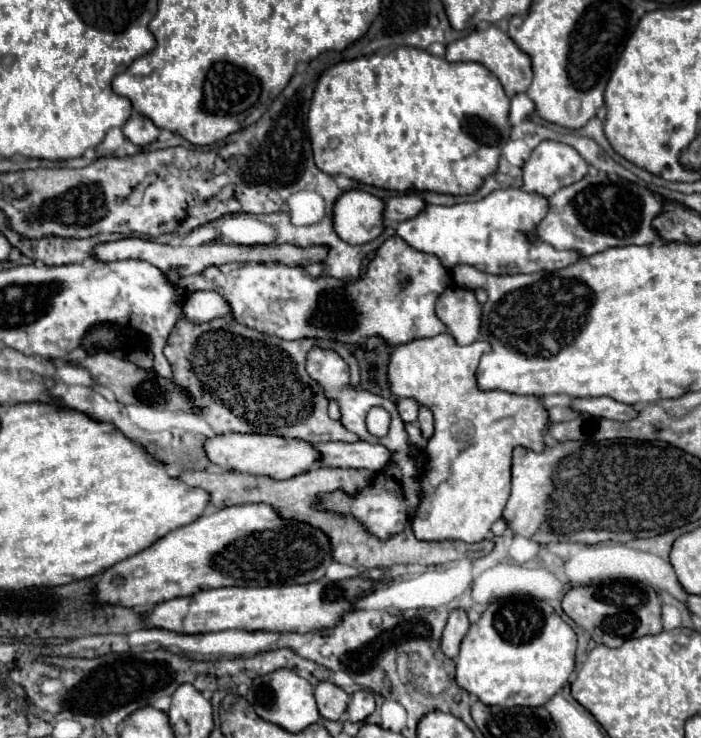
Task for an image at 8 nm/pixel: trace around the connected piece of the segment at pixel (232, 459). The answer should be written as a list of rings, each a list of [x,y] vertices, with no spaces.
[[[226,433],[206,441],[206,453],[212,463],[222,467],[232,467],[238,473],[268,475],[272,479],[290,479],[310,471],[322,463],[322,453],[304,439],[288,439],[278,435],[258,435],[258,433]]]

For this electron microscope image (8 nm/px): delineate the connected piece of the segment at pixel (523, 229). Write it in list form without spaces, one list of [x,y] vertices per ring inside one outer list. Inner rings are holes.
[[[500,189],[474,203],[450,207],[428,205],[418,217],[398,223],[398,235],[416,251],[436,255],[446,269],[466,263],[492,275],[556,271],[576,263],[582,255],[576,251],[558,251],[550,243],[530,235],[548,211],[550,203],[544,195],[524,189]]]

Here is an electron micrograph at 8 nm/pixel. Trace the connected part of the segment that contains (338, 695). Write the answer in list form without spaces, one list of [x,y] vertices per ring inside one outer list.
[[[320,681],[316,685],[316,703],[318,703],[318,711],[324,719],[332,719],[338,721],[342,719],[342,715],[346,713],[350,695],[340,689],[338,685],[330,683],[330,681]]]

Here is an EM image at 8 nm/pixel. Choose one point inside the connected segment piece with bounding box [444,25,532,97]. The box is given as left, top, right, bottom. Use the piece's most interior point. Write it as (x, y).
(491, 47)

